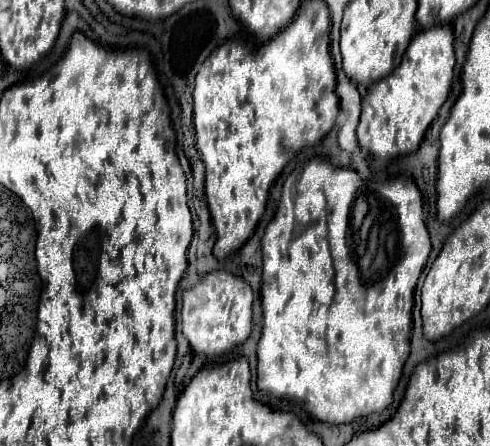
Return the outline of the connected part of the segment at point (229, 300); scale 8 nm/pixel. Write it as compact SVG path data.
M217 270L207 274L205 278L199 280L199 284L187 292L183 292L183 334L187 336L191 348L199 354L223 354L229 352L233 348L237 348L239 344L243 344L253 330L253 292L251 288L237 276Z

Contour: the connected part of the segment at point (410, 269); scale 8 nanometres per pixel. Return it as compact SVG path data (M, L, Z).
M313 158L301 166L297 166L285 180L283 196L279 202L279 210L271 224L265 230L261 248L263 248L263 286L261 286L261 306L263 306L263 336L257 346L257 388L261 392L267 392L275 398L285 400L301 400L305 402L305 410L327 424L347 424L355 418L369 416L373 412L385 410L393 402L393 392L399 384L403 364L409 356L409 336L411 336L411 308L413 308L413 292L419 280L419 274L427 262L427 256L431 252L431 240L429 232L423 220L423 196L413 180L399 178L397 180L397 202L389 200L375 200L375 204L369 204L367 214L363 220L353 218L355 202L359 194L367 194L367 184L361 180L361 176L351 168L333 166L329 160Z

